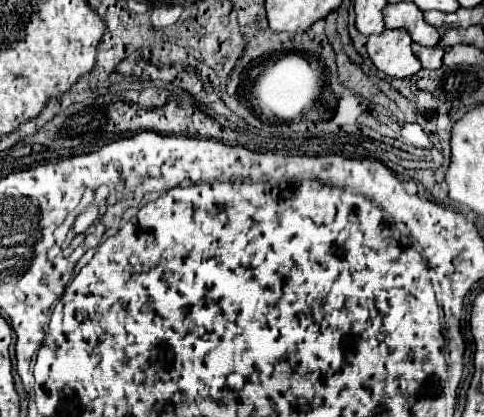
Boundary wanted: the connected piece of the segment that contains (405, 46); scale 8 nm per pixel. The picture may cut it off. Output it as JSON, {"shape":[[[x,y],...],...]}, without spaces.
{"shape":[[[387,29],[381,35],[371,35],[367,51],[375,67],[389,77],[409,77],[421,71],[419,59],[411,53],[411,37],[405,29]]]}

